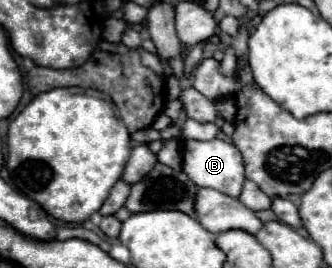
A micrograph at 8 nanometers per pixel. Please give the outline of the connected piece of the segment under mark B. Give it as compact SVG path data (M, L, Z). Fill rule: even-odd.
M213 138L209 142L185 140L183 142L183 172L199 188L213 188L233 198L241 194L241 186L245 182L245 168L241 160L241 152L231 142L225 142L221 138Z

